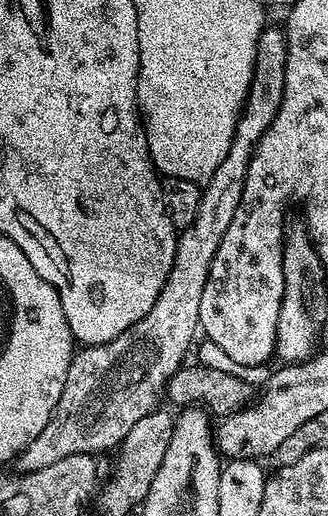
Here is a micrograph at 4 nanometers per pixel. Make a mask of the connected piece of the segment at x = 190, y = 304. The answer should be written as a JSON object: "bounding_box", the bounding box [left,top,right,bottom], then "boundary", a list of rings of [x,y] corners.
{"bounding_box":[17,26,286,472],"boundary":[[[267,26],[257,43],[251,86],[235,126],[231,150],[227,150],[227,158],[219,162],[219,170],[204,181],[195,222],[180,229],[171,274],[167,274],[167,282],[163,282],[155,306],[151,306],[135,326],[111,338],[111,342],[82,347],[74,355],[63,394],[47,426],[43,426],[43,434],[17,457],[17,472],[43,470],[43,466],[71,458],[71,454],[91,456],[101,454],[104,448],[116,449],[121,440],[127,438],[131,426],[158,407],[157,399],[162,399],[166,382],[186,363],[185,355],[193,339],[199,336],[199,302],[203,299],[203,286],[207,284],[209,263],[215,258],[215,250],[219,250],[219,242],[223,242],[223,234],[227,234],[227,226],[231,226],[231,218],[235,218],[235,210],[239,210],[239,198],[243,198],[243,182],[247,182],[247,166],[255,146],[283,102],[286,64],[284,31]]]}

